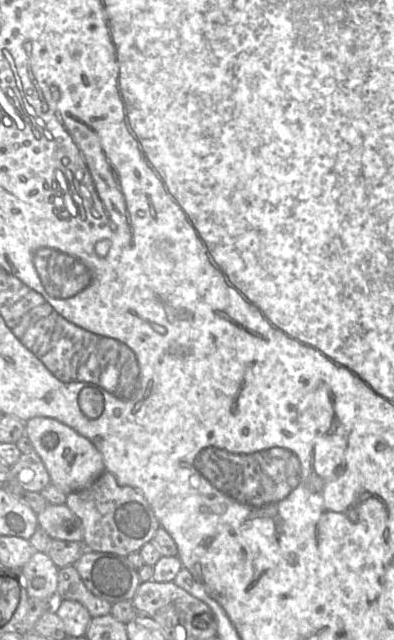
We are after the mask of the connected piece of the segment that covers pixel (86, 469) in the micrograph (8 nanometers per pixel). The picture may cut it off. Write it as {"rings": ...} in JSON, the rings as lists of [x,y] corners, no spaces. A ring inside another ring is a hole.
{"rings":[[[29,419],[25,422],[25,436],[30,439],[34,450],[43,461],[50,476],[50,484],[66,495],[86,488],[106,470],[102,454],[94,444],[56,419]]]}

